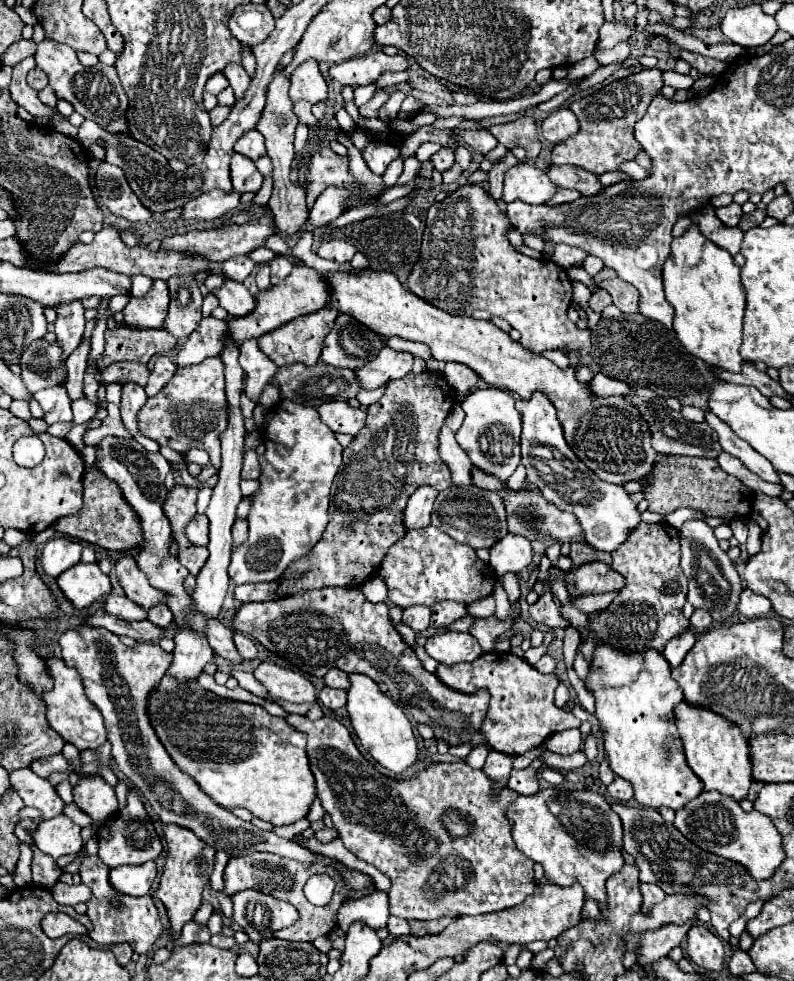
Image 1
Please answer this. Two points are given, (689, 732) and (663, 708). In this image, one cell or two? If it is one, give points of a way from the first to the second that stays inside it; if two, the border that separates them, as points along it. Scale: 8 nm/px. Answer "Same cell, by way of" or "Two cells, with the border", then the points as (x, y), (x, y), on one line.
Two cells, with the border (685, 701), (677, 705), (675, 725), (677, 735), (680, 735), (681, 743), (684, 747), (688, 766), (702, 781), (703, 791)

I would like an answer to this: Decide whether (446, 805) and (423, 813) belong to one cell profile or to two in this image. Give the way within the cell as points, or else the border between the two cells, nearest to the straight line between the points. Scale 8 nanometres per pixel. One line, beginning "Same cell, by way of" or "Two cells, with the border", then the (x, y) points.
Same cell, by way of (435, 813)

